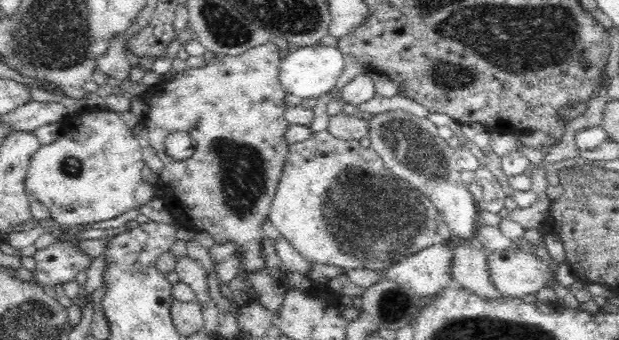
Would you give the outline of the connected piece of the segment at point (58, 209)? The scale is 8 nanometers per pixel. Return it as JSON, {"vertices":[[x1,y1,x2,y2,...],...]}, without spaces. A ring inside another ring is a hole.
{"vertices":[[91,108,79,115,67,114,62,118,62,131,51,144,41,145,30,158,25,176,25,190,31,202,37,200,47,207,52,223,64,228,73,228,88,222,103,222,117,218,135,207,134,192,143,180,141,170,145,160,141,155,139,141,132,129,118,114,99,108]]}

